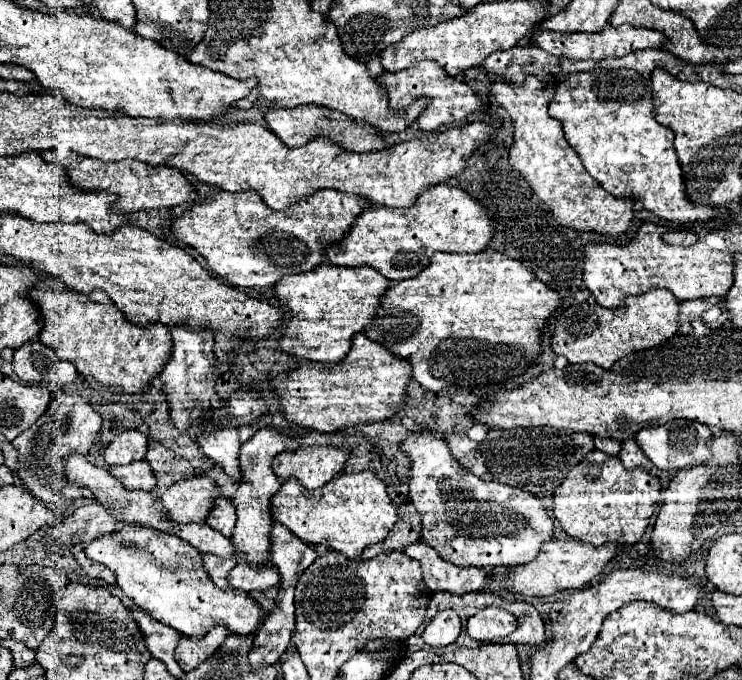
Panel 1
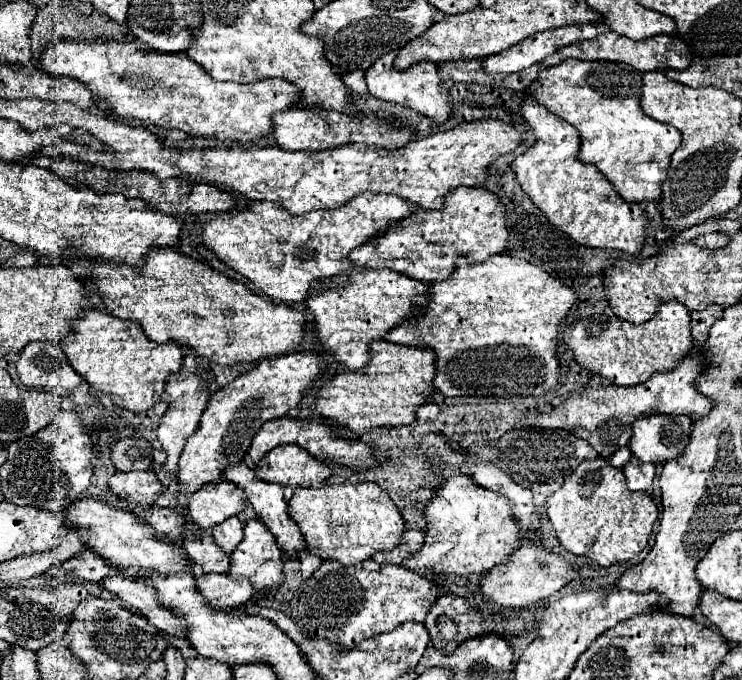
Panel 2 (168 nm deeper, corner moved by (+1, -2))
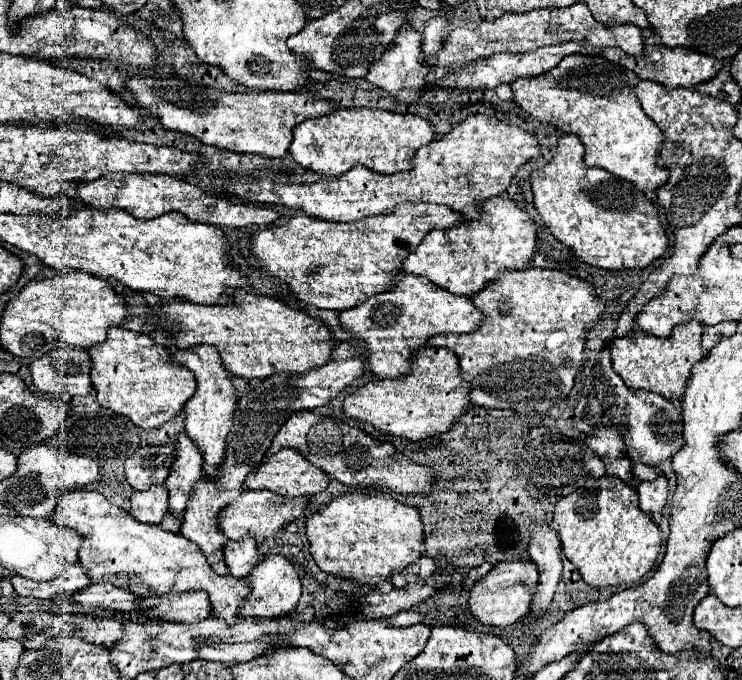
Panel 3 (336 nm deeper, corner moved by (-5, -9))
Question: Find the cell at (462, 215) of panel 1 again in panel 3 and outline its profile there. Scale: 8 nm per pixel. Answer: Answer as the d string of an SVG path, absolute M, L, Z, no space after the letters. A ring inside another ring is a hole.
M495 196L479 206L477 220L463 220L445 230L431 230L417 250L403 260L401 272L425 276L453 294L471 296L491 280L497 280L499 272L523 270L535 252L535 236L537 228L533 218L507 196Z

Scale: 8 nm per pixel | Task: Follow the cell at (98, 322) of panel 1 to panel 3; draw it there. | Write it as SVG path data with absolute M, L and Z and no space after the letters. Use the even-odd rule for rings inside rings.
M109 328L105 342L87 350L91 358L91 382L97 392L97 400L103 408L113 410L115 414L127 416L133 424L141 428L155 428L173 416L179 414L183 404L195 394L195 378L185 368L171 360L171 350L157 344L151 336L141 332L131 332L125 328Z

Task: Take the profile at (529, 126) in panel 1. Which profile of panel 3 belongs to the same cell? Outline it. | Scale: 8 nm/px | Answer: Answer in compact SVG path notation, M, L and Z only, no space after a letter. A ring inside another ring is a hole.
M561 132L555 156L545 166L531 172L529 182L533 190L533 202L545 226L559 242L569 246L575 252L575 256L579 256L579 260L583 260L585 264L603 270L649 266L655 258L661 258L667 252L667 236L659 222L657 208L643 196L643 192L637 192L637 188L631 186L627 180L619 180L617 176L603 172L601 168L589 168L583 160L583 154L585 146L579 140L579 136Z

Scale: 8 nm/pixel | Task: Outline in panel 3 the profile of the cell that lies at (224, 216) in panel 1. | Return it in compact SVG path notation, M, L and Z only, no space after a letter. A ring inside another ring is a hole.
M403 202L395 206L389 214L367 216L355 222L327 222L327 220L311 220L305 212L295 212L285 224L269 226L259 230L259 234L251 234L251 254L261 260L261 270L267 270L277 280L285 282L297 300L325 308L325 310L343 310L353 308L355 304L365 302L369 296L385 292L393 284L393 276L401 270L401 260L417 248L423 236L435 228L447 228L461 222L461 216L455 216L449 208L439 204L423 204L423 202Z

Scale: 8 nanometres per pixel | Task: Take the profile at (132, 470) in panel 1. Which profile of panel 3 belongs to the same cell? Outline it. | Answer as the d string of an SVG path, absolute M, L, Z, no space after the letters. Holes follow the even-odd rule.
M153 484L145 492L133 492L129 502L131 502L129 514L135 520L159 524L167 512L167 488Z

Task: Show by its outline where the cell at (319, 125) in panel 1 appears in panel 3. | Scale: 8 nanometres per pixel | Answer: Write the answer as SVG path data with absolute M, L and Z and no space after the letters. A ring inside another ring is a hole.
M337 108L327 116L311 118L293 128L289 154L293 160L317 174L343 174L355 164L363 164L381 174L395 174L411 168L411 158L417 148L435 140L433 126L413 114L393 114L371 108Z

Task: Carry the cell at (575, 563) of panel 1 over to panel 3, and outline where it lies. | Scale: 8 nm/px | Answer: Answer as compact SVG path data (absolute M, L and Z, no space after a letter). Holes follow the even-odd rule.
M531 560L497 562L483 580L473 584L471 596L469 596L469 608L483 624L509 626L521 620L521 616L529 614L533 606L533 586L537 582L539 582L539 570L535 562Z

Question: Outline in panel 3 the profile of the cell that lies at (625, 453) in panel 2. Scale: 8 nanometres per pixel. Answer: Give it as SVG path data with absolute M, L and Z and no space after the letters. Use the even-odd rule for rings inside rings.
M633 464L633 482L641 482L641 480L655 480L655 476L659 476L661 470L659 468L651 468L645 464Z

